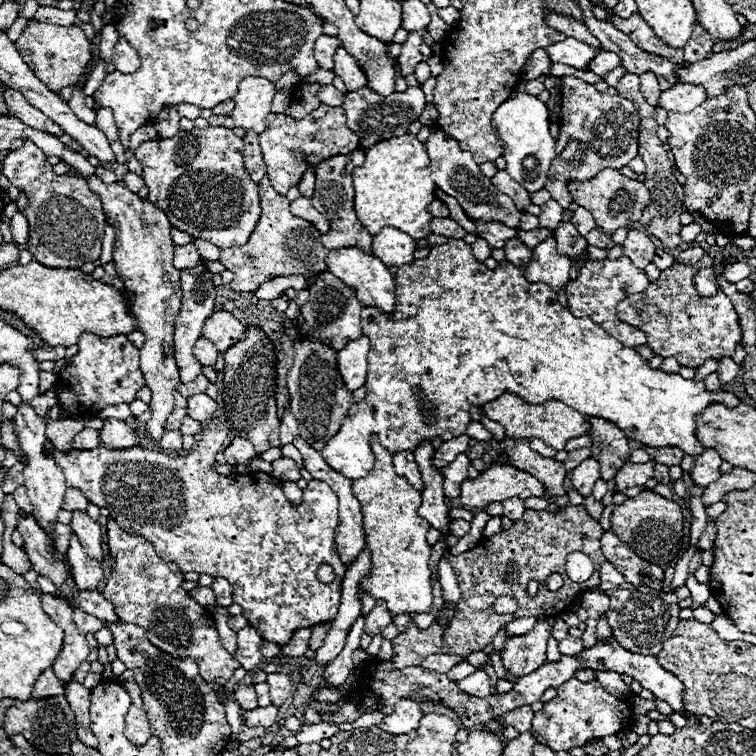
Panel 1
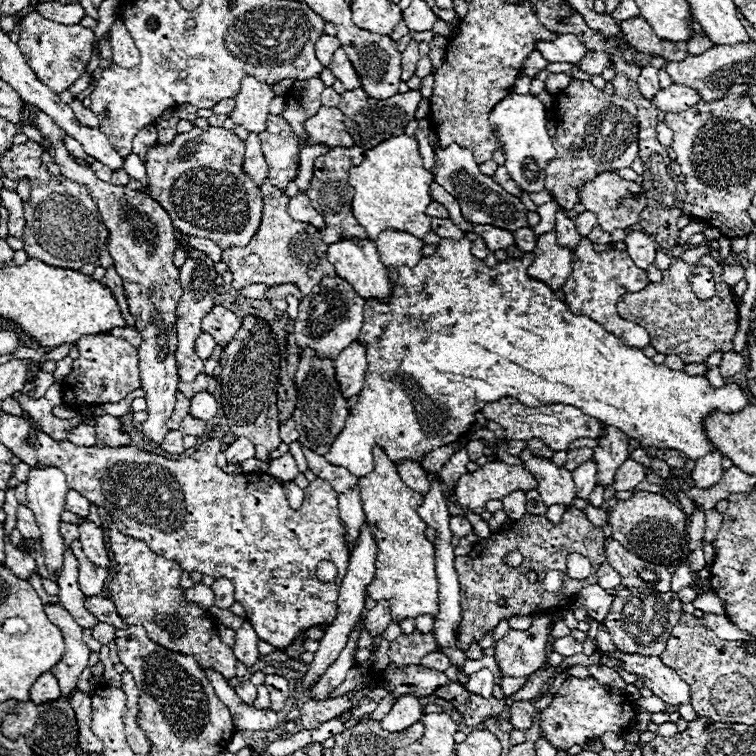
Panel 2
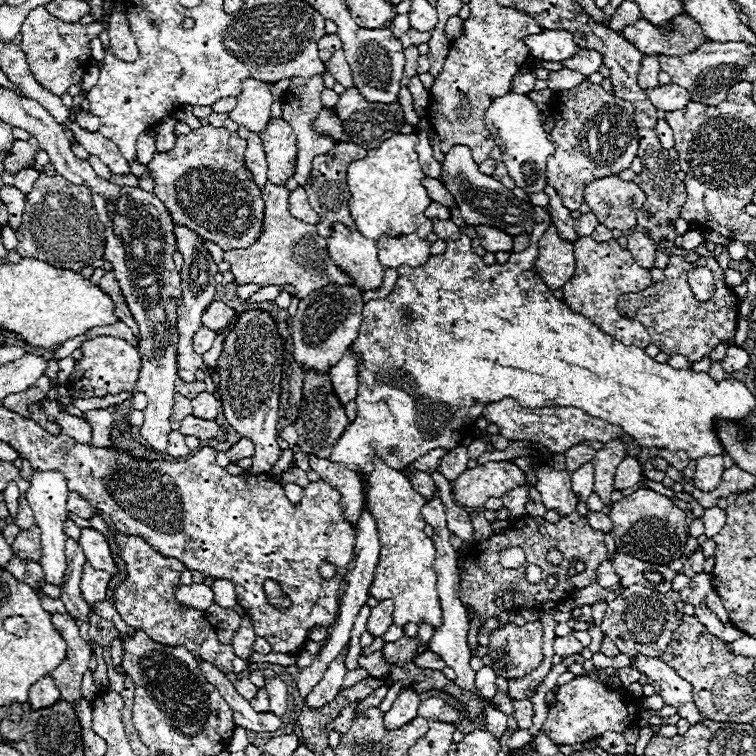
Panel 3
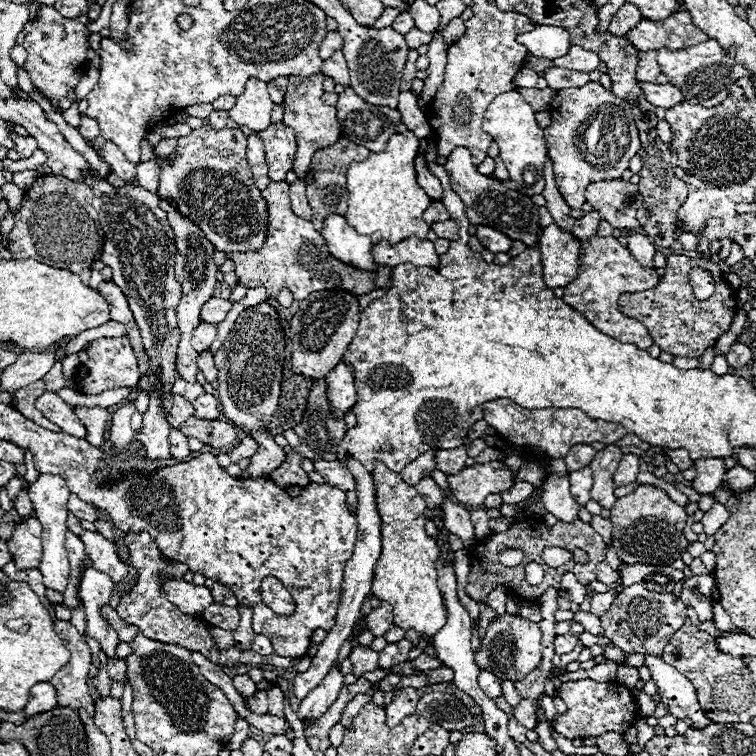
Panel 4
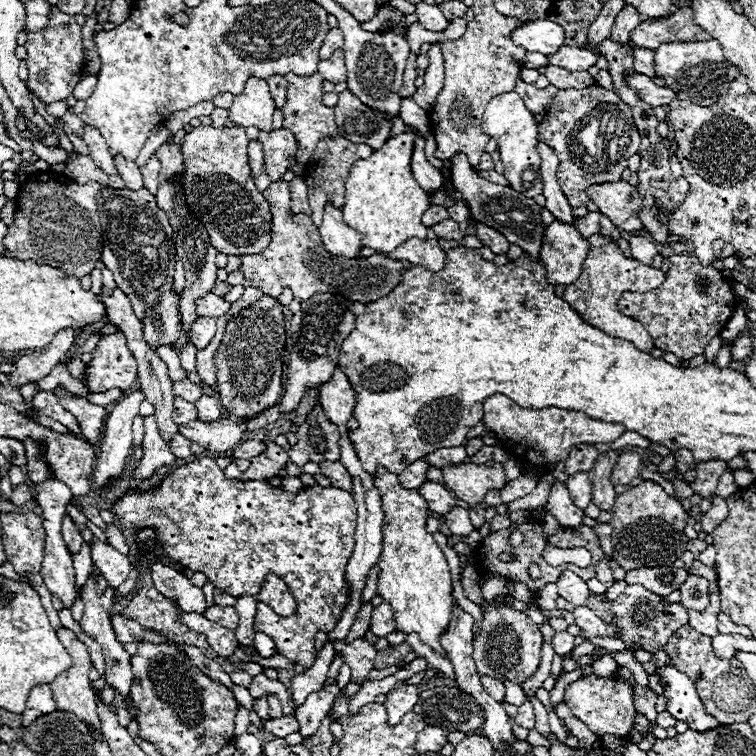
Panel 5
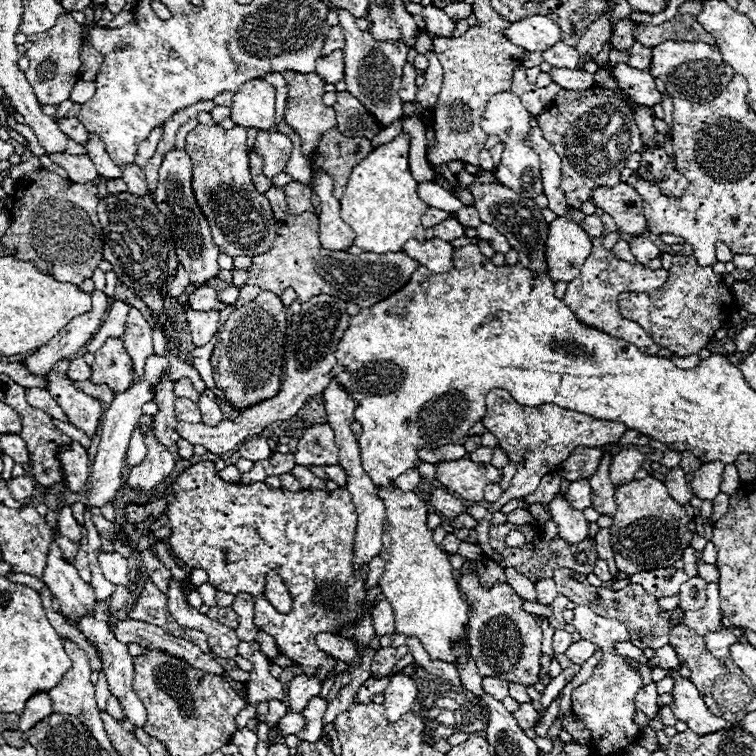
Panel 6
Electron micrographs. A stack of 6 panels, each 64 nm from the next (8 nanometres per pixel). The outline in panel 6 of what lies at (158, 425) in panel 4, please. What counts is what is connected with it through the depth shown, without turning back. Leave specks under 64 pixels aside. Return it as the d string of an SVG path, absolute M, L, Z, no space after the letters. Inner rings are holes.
M150 432L144 440L148 446L148 454L140 466L130 470L126 486L138 488L142 492L154 492L172 474L174 460L168 448L156 442L154 432Z

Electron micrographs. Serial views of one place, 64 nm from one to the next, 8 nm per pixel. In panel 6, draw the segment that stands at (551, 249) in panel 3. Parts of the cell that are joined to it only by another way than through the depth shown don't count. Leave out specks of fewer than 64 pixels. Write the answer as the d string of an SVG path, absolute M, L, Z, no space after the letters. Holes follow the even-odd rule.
M558 216L550 222L546 254L548 254L548 276L552 282L570 282L580 274L580 268L592 252L590 236L566 216Z

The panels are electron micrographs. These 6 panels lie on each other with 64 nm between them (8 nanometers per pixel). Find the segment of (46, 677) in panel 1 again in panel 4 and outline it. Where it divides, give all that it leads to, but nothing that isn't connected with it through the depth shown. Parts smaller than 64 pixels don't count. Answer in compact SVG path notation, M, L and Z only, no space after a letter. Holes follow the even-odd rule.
M38 682L36 686L32 686L30 698L28 698L28 706L24 708L26 720L30 716L54 710L56 706L58 706L58 702L56 702L56 690L54 690L54 686L50 682Z

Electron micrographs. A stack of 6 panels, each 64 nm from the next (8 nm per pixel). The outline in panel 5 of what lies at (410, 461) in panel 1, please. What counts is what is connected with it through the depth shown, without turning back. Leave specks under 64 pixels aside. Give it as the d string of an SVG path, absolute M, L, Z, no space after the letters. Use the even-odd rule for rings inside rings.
M424 482L418 492L426 498L428 508L436 514L448 514L454 506L458 506L458 500L440 484L436 482Z

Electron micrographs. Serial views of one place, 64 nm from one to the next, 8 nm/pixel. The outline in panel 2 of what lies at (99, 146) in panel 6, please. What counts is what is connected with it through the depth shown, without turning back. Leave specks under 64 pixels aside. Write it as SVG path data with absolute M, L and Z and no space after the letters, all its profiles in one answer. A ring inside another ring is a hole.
M74 100L72 104L72 110L74 110L74 116L78 118L78 122L82 124L82 126L90 126L90 128L98 128L98 116L90 110L90 108L86 108L80 100Z

